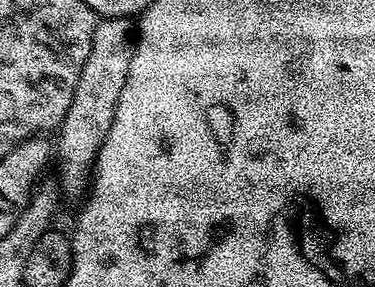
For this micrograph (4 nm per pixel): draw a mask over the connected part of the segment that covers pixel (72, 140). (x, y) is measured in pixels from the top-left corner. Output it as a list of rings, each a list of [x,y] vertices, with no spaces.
[[[103,17],[95,27],[93,36],[93,49],[87,55],[87,63],[79,75],[79,87],[77,97],[71,99],[69,116],[59,126],[61,133],[61,149],[59,145],[59,157],[61,153],[61,177],[59,184],[61,192],[66,198],[84,198],[87,193],[87,179],[92,178],[93,166],[101,150],[101,144],[107,139],[107,131],[115,119],[115,107],[119,103],[119,95],[123,91],[123,83],[127,79],[127,71],[131,67],[133,58],[133,46],[135,44],[135,21],[132,17]]]

